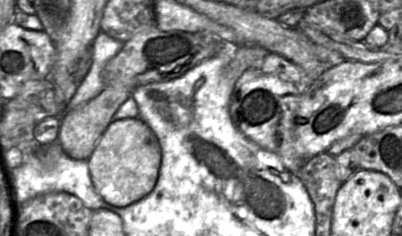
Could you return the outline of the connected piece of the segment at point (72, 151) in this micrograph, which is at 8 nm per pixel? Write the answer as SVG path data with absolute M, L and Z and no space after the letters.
M112 84L107 86L94 99L73 111L66 111L60 116L61 125L58 142L63 150L77 160L88 160L98 142L104 135L118 108L131 96L133 87L126 84Z

